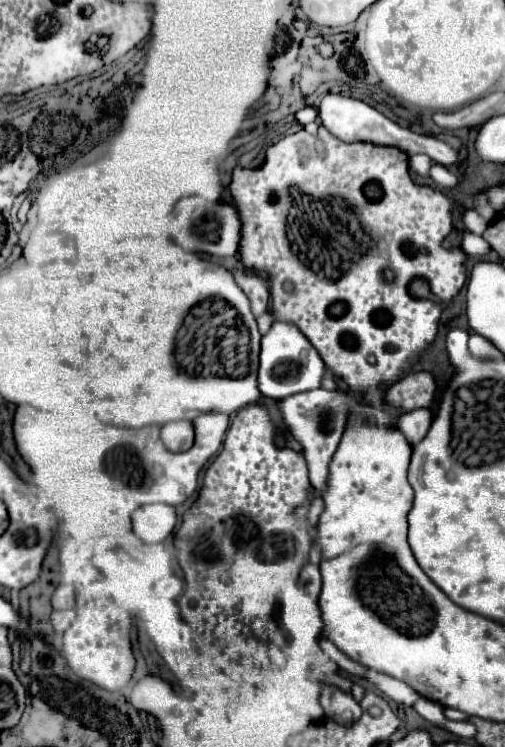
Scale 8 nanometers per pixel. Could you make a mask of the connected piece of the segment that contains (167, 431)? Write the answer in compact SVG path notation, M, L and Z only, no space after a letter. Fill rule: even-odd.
M188 420L168 422L162 426L160 436L170 452L186 452L194 444L194 424Z

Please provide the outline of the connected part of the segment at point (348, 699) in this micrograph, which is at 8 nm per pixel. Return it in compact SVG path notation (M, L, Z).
M328 684L320 686L320 704L324 712L330 718L334 718L338 724L352 724L362 714L360 704L348 692Z

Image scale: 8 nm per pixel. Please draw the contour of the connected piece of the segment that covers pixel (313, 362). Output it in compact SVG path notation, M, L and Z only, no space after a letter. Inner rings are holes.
M274 322L272 328L262 336L262 352L258 368L258 390L262 396L272 400L284 400L292 394L314 390L320 386L324 368L326 366L316 348L310 346L308 338L294 324Z

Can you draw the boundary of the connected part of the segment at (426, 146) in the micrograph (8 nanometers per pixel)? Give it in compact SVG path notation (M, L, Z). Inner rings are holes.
M326 94L318 106L318 116L322 120L322 126L328 132L332 132L336 138L340 138L342 142L372 142L378 146L394 146L394 148L400 148L402 152L406 152L408 156L426 154L442 166L452 166L458 162L458 152L454 148L450 148L448 144L444 144L442 140L438 140L434 136L422 136L408 128L402 128L396 122L388 120L378 110L374 110L372 106L368 106L366 102L356 100L356 98L346 98L342 94Z

